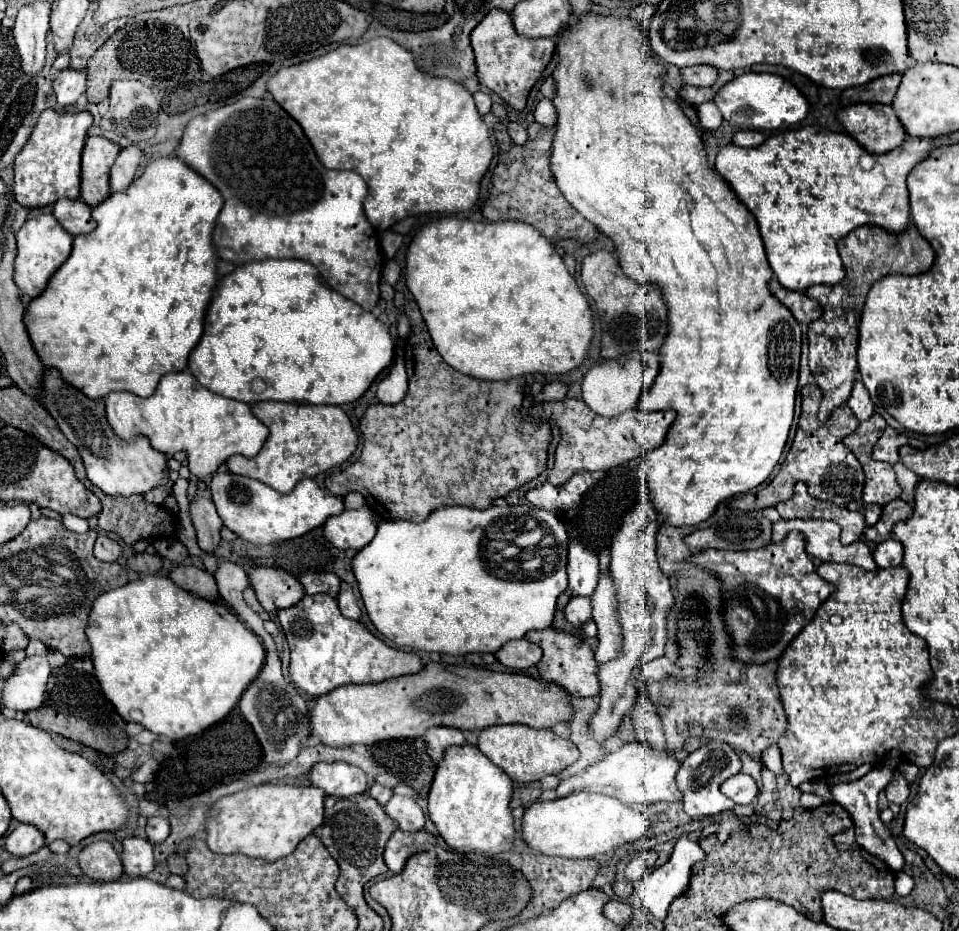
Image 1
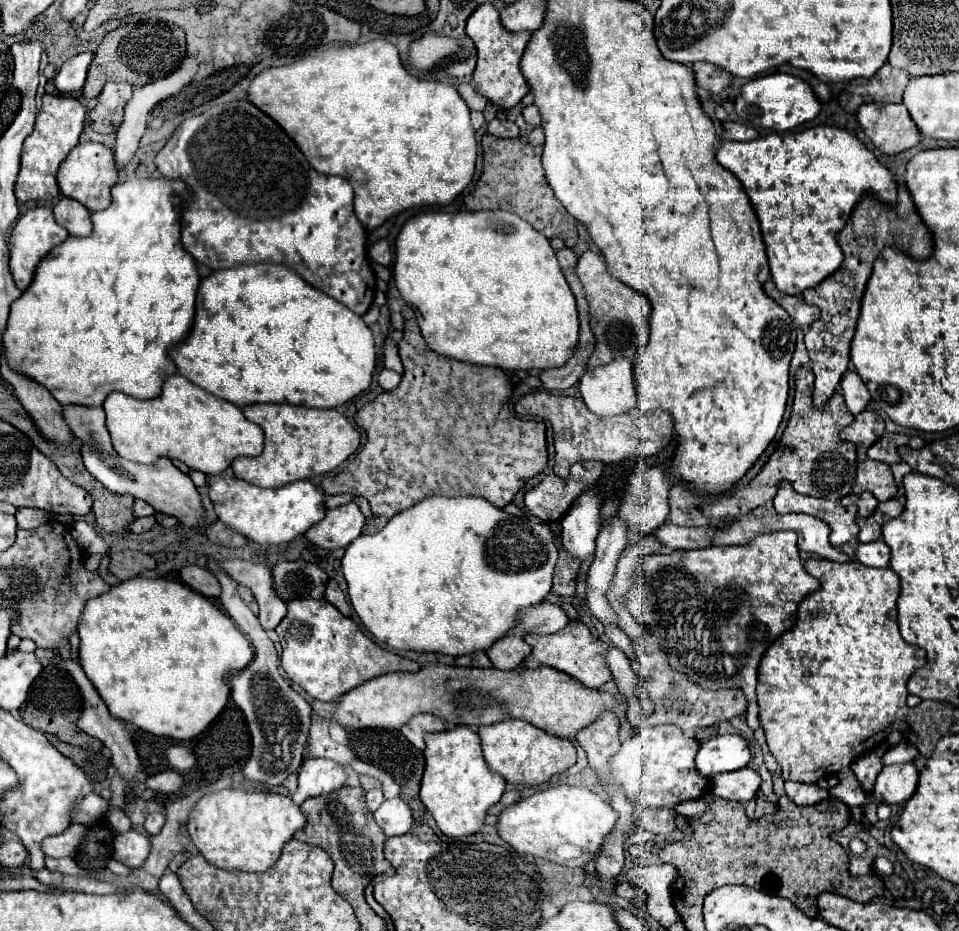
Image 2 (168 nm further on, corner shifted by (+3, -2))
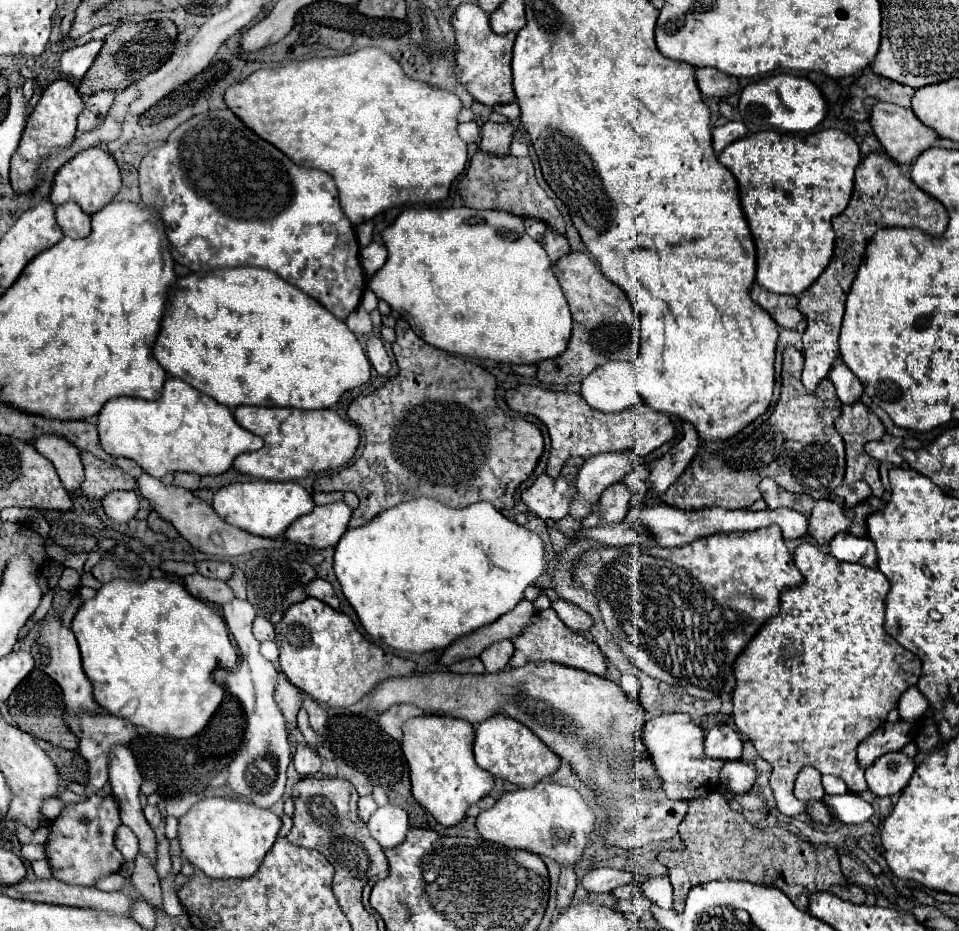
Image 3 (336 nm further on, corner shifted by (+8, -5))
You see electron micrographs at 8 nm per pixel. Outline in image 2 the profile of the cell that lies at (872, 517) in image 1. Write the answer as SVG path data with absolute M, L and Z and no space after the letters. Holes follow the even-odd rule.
M860 493L858 495L856 507L858 507L858 515L860 517L868 517L870 513L874 513L876 505L878 505L878 501L876 501L876 497L872 493Z

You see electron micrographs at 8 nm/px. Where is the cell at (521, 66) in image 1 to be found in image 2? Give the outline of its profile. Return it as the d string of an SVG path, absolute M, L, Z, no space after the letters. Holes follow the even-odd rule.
M482 3L466 21L466 33L474 41L478 49L478 63L472 73L472 87L484 95L488 101L500 105L502 109L510 109L522 101L522 97L530 91L526 79L520 73L520 59L528 45L530 33L520 31L512 33L502 27L500 15L492 3Z

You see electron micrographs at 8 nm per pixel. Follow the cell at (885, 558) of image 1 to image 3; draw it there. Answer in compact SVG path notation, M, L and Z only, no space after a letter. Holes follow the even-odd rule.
M841 532L829 544L831 554L841 562L855 562L877 568L877 550L869 538L857 538L851 532Z

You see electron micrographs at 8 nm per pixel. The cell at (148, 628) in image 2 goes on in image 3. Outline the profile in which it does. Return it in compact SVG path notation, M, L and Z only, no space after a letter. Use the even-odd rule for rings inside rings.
M149 578L145 582L111 580L103 584L95 598L79 608L71 630L79 642L83 668L93 684L97 704L113 716L143 726L155 736L191 738L199 734L225 694L225 690L213 682L213 670L233 670L239 658L223 618L205 602L189 596L183 584L165 578Z

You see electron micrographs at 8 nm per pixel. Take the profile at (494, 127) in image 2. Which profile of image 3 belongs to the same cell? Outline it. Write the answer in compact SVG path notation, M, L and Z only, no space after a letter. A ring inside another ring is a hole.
M485 122L481 130L481 144L479 148L485 152L491 152L495 156L505 156L509 154L509 144L513 138L515 126L505 122L505 124L495 124L495 122Z

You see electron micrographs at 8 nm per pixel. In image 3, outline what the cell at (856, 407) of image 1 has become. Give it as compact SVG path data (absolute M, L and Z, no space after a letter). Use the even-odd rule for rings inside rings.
M835 364L833 370L829 372L829 378L835 386L837 398L841 400L841 404L855 404L861 400L863 394L863 386L859 382L859 378L845 366L845 364Z

